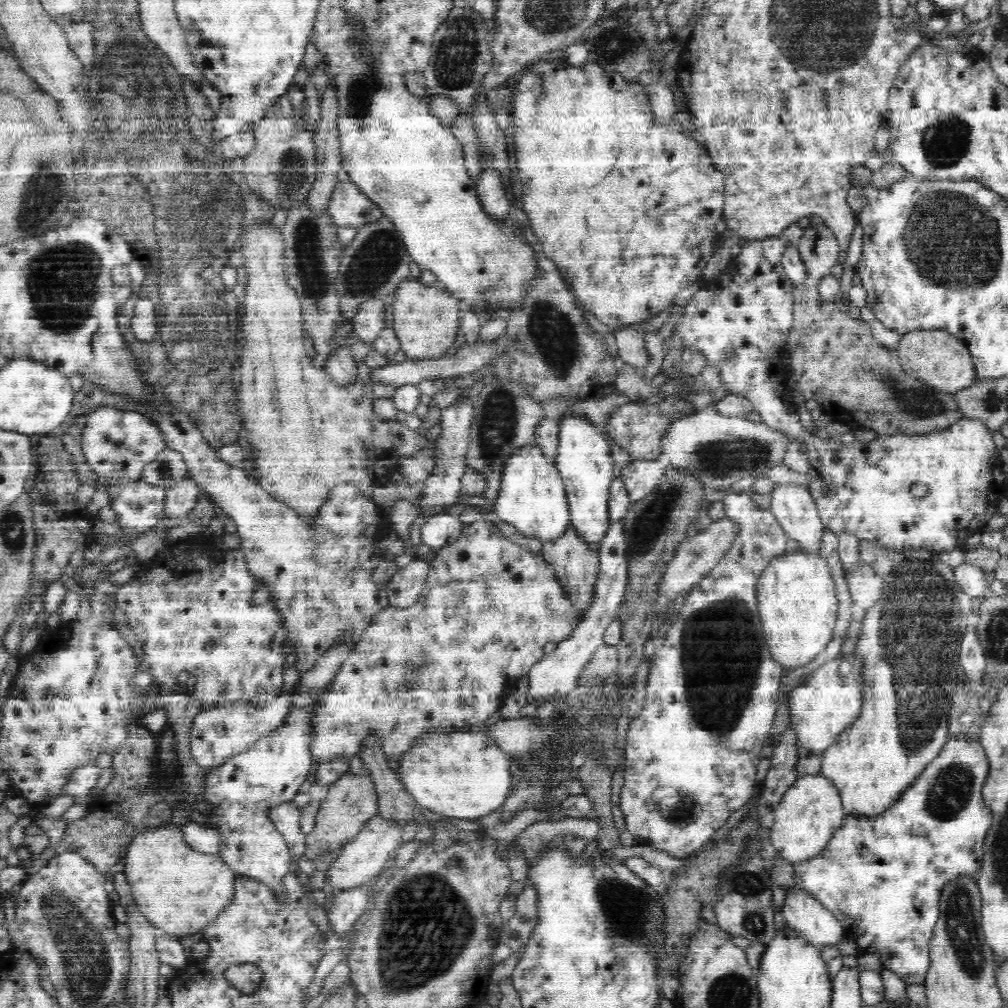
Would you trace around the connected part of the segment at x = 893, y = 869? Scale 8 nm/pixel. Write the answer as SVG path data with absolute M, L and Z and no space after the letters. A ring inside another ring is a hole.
M967 732L950 734L940 754L924 769L924 772L915 782L915 785L910 790L907 790L906 794L895 805L892 805L890 810L873 819L862 819L860 817L852 817L852 815L845 815L842 826L833 834L827 848L823 850L824 852L820 852L812 860L793 865L796 888L804 891L804 893L808 893L810 897L826 907L843 926L846 937L855 940L860 952L876 953L883 964L883 968L896 972L906 984L920 984L920 982L924 982L926 973L928 972L931 962L929 944L932 938L932 931L940 916L940 901L944 887L960 877L976 881L982 868L984 862L984 843L988 831L994 822L992 809L985 802L983 795L983 788L989 772L989 758L982 743L979 741L979 732L974 734L974 736L971 736Z

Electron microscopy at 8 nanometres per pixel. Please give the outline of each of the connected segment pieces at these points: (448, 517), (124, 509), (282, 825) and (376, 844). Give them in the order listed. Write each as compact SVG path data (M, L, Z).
M436 510L429 514L428 520L421 526L421 542L428 544L434 549L452 544L465 524L458 519L457 515Z
M142 479L124 486L123 491L118 493L110 504L117 515L117 520L125 527L126 534L136 536L136 533L137 535L145 533L151 530L159 522L160 518L164 517L162 514L164 494L165 489Z
M292 803L277 806L271 812L272 822L284 837L294 860L304 858L306 835L300 830L300 811Z
M374 816L364 828L352 839L349 840L340 850L339 856L334 863L323 873L328 882L337 892L367 886L384 869L388 856L392 853L401 840L402 831L394 827L392 823Z

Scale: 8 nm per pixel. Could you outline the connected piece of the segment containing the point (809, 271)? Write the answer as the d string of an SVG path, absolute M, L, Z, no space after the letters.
M825 224L809 226L798 243L798 250L806 276L815 284L830 274L830 268L836 264L841 251L835 235Z

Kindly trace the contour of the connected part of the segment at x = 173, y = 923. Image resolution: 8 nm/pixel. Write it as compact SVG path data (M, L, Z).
M176 829L150 831L135 838L120 866L130 883L137 908L161 934L182 937L203 932L215 923L235 897L235 880L238 875L225 865L218 854L201 853L190 848L180 839L180 833Z

